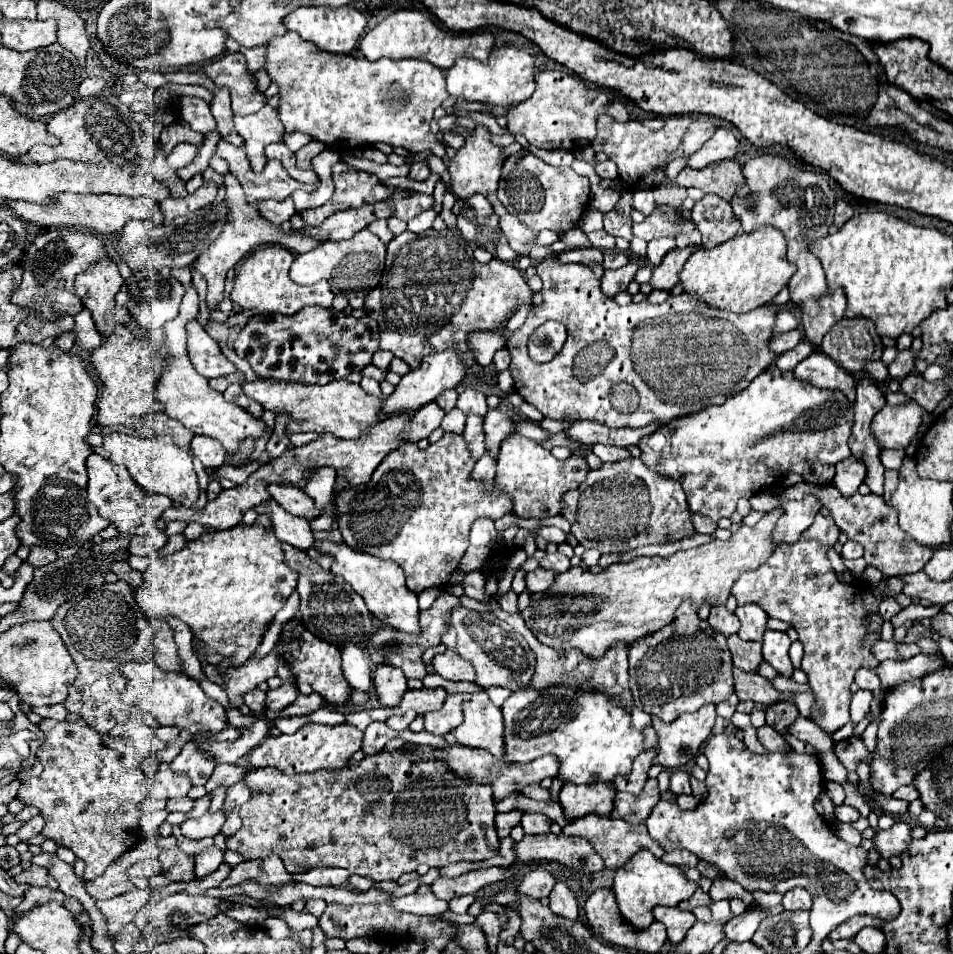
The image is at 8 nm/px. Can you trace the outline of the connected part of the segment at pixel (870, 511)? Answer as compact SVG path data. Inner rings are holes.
M802 482L796 486L790 486L784 490L784 494L780 496L782 500L800 500L806 494L816 496L824 508L828 508L830 516L834 518L836 526L854 542L864 546L864 560L878 568L884 576L898 576L898 574L912 574L912 572L920 572L926 564L926 560L930 560L930 556L934 554L932 548L926 548L922 544L918 544L914 538L910 538L906 532L902 532L902 528L898 526L898 518L892 506L888 506L884 502L884 498L868 494L854 494L852 498L844 498L840 496L840 492L834 486L816 486L812 482Z

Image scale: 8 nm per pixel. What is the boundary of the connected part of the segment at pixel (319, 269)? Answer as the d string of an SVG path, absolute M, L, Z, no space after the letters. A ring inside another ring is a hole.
M362 230L354 234L350 240L324 242L316 250L296 256L290 268L290 278L302 286L316 284L318 280L328 280L334 294L344 294L344 296L358 294L364 298L378 284L382 276L384 256L386 256L386 246L380 242L380 238L370 230Z

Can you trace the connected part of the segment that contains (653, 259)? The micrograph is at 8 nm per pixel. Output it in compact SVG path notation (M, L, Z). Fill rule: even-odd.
M656 238L656 240L648 242L648 254L646 254L646 258L648 258L650 264L658 266L658 264L662 262L662 258L664 258L670 250L674 250L674 248L676 248L674 238Z

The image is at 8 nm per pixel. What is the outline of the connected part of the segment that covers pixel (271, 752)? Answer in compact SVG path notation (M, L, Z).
M346 724L340 726L318 726L318 734L314 734L314 738L306 738L306 726L300 728L296 734L286 736L280 734L278 738L268 736L260 746L256 746L250 756L248 762L252 768L276 768L282 774L304 774L304 772L316 772L316 770L336 770L348 764L348 760L352 758L354 752L360 750L360 740L356 738L356 728L348 728Z

